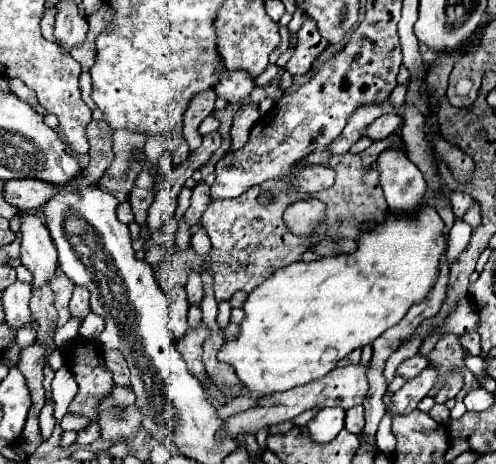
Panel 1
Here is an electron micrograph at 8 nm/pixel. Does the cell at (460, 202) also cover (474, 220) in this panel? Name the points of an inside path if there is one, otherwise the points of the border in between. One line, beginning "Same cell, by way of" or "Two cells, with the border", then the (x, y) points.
Two cells, with the border (462, 219), (463, 215), (465, 215), (465, 213), (469, 211), (469, 207), (473, 205), (473, 201), (475, 200)

